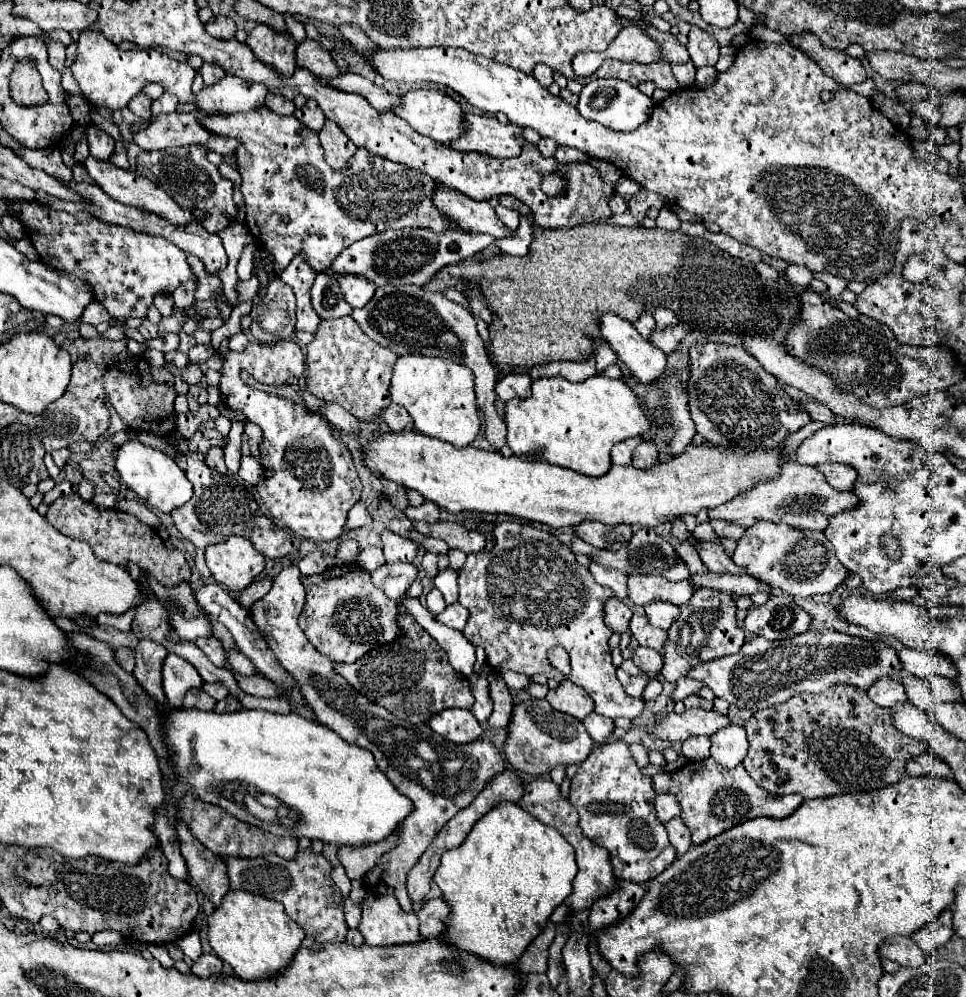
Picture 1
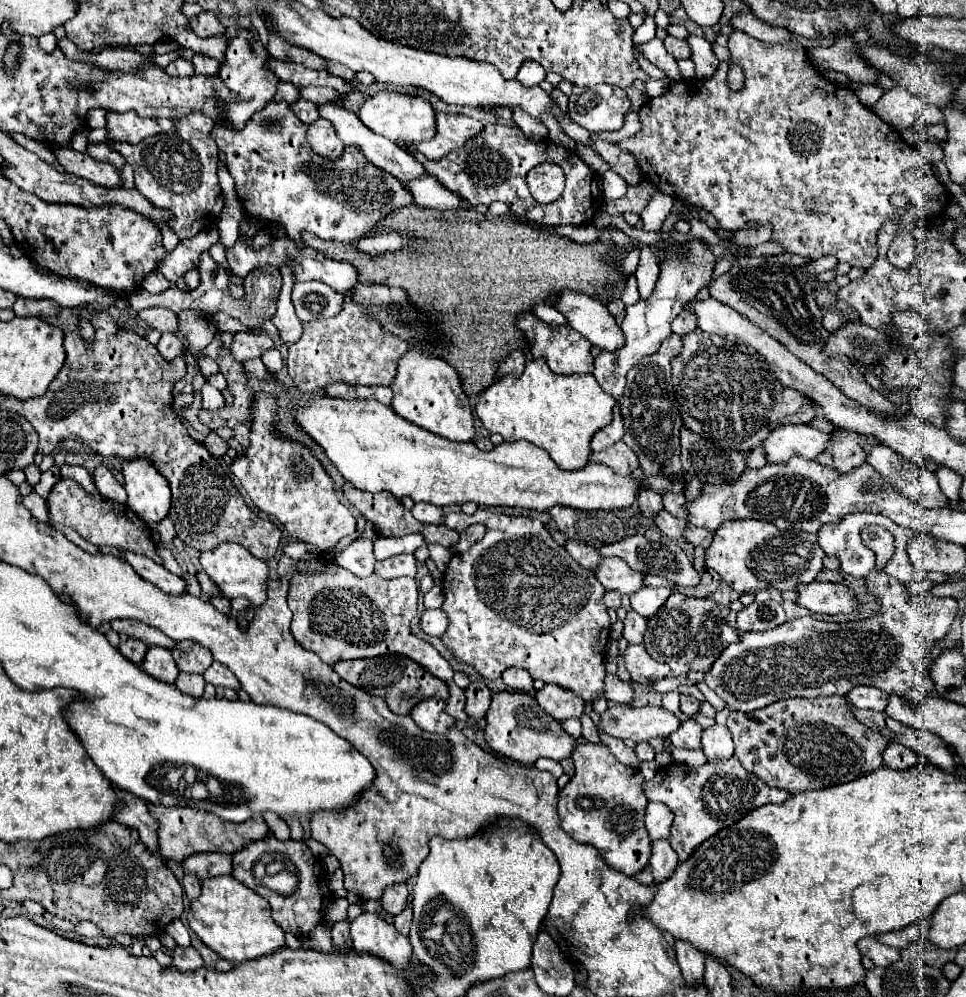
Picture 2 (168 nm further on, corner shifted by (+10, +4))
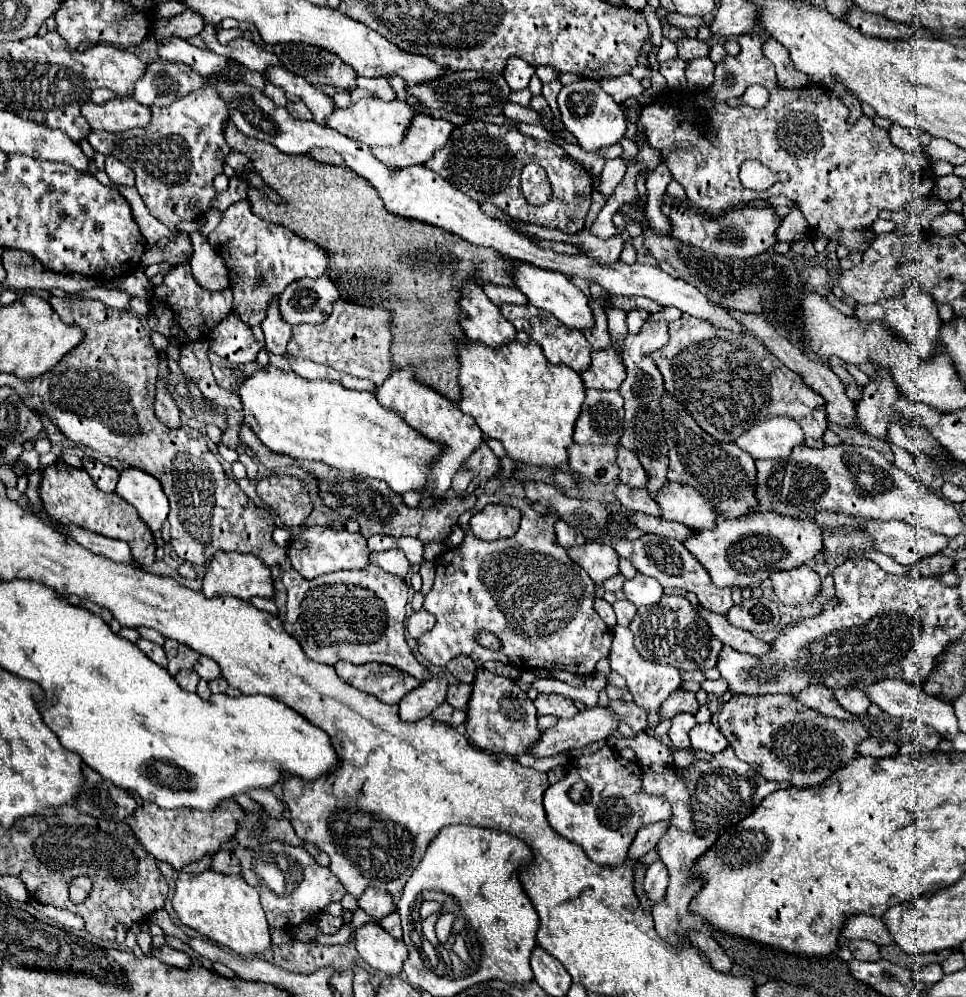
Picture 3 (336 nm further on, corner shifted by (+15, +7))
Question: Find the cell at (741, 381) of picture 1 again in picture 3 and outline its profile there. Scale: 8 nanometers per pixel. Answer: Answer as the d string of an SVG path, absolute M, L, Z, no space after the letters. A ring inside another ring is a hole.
M682 314L670 322L670 340L664 348L650 354L664 376L666 390L688 408L704 432L722 442L734 442L754 424L772 418L788 416L800 424L808 436L808 446L824 446L824 430L828 428L826 402L804 380L788 370L776 356L748 334L736 334Z

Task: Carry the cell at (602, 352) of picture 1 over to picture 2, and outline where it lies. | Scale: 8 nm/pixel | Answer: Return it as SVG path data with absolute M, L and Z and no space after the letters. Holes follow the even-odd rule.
M537 305L537 307L535 307L535 315L537 315L541 321L549 323L549 325L569 325L569 323L563 319L563 315L557 313L555 307L551 307L551 305Z

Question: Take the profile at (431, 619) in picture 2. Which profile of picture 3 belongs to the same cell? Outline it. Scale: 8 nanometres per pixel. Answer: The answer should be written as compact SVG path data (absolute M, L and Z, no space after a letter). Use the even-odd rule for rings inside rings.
M420 610L420 612L414 612L414 614L408 618L406 628L408 628L408 634L418 640L424 632L428 632L428 630L434 626L434 622L436 622L436 618L434 618L430 612Z

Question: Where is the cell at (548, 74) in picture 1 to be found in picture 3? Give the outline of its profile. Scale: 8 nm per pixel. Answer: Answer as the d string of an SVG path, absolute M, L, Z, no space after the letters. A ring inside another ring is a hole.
M510 58L510 62L506 62L504 78L512 90L522 90L522 88L528 88L528 82L534 72L536 72L536 68L530 66L528 62L524 62L520 58Z

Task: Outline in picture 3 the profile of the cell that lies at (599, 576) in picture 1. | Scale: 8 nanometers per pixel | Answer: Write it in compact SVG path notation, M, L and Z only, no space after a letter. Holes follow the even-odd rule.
M558 520L558 522L556 522L556 540L558 540L560 546L564 546L564 548L578 546L578 544L584 542L584 540L578 536L578 532L576 532L572 526L568 526L564 520Z

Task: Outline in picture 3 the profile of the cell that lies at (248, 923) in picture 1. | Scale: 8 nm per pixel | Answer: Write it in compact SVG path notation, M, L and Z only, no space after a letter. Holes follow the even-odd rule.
M204 870L202 874L180 872L172 906L184 926L200 932L212 942L228 946L238 956L262 954L270 946L270 926L264 918L258 892L248 886L242 876L226 876L214 870Z

